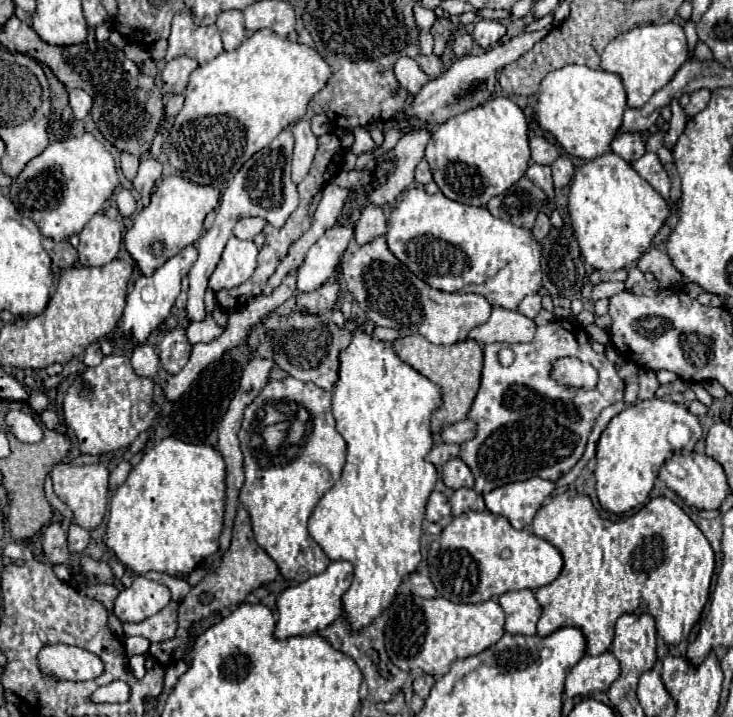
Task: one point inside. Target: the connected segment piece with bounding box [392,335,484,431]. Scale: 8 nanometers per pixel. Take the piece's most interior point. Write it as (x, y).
(456, 369)

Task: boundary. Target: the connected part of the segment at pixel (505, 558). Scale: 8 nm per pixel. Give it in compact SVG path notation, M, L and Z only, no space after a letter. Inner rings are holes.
M468 511L446 525L440 539L430 545L428 567L440 597L452 603L482 603L506 591L534 591L552 583L562 571L562 555L534 533L514 529L502 515Z

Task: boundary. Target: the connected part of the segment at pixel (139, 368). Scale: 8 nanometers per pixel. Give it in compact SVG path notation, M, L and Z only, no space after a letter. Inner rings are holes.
M148 343L144 345L138 345L132 353L132 359L130 359L134 371L138 375L144 375L144 377L150 377L154 379L156 373L158 373L158 365L160 365L160 359L158 359L158 353L154 347L150 347Z

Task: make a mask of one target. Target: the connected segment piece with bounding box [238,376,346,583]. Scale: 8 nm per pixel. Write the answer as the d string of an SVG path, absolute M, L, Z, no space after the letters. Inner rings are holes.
M288 376L286 379L270 380L264 391L248 405L244 423L240 429L242 453L244 453L244 473L246 481L240 489L240 503L248 509L252 519L252 531L256 543L276 561L280 575L288 581L302 583L318 573L322 573L330 559L318 547L318 543L308 533L308 517L312 509L320 501L320 497L340 479L340 471L346 459L346 443L336 431L336 423L332 417L332 393L316 387L312 381L298 381ZM286 401L302 405L310 413L312 431L300 451L300 455L290 463L274 463L266 457L258 457L254 447L250 447L250 423L256 413L270 402Z

